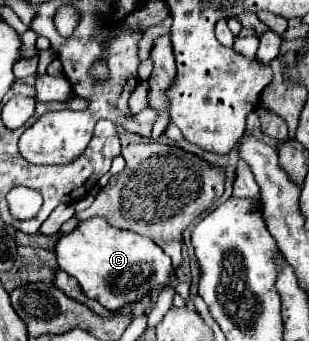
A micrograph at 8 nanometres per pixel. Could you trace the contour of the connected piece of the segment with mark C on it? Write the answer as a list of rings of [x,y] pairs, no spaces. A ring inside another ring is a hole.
[[[88,218],[78,222],[70,234],[62,234],[54,246],[58,268],[76,278],[82,292],[100,302],[104,308],[116,312],[124,304],[138,302],[152,286],[168,286],[174,278],[170,258],[160,246],[130,230],[118,230],[104,218]]]

